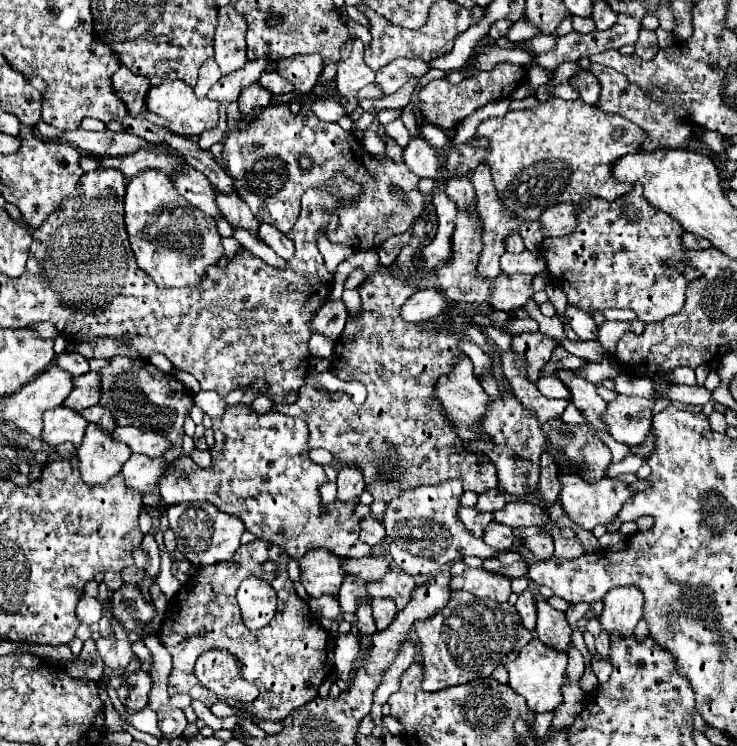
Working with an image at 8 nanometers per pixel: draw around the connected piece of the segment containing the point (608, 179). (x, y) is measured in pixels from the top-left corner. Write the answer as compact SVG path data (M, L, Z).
M550 97L532 109L486 119L476 135L488 137L490 149L476 149L468 143L452 147L446 165L448 173L470 177L474 165L488 163L498 197L514 213L522 213L522 221L536 221L550 205L578 203L586 197L614 201L630 193L632 183L616 181L612 167L622 155L638 153L646 137L638 125L622 115L604 113L582 99L566 101L560 97Z

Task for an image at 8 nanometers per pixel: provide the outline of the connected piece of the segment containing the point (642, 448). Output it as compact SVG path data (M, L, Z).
M650 429L650 431L648 431L648 435L646 435L646 439L644 439L644 443L630 447L630 451L632 451L634 455L638 455L638 457L648 459L648 457L650 457L650 453L654 451L654 439L656 439L656 437L654 437L654 429Z

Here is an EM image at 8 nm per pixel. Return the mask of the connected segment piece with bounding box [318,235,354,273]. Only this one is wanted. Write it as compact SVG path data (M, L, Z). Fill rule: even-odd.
M326 235L318 237L318 249L320 249L320 253L322 253L324 261L326 261L326 267L330 267L332 273L334 273L336 267L354 251L354 249L350 249L350 247L346 247L346 245L334 245L332 241L328 241Z

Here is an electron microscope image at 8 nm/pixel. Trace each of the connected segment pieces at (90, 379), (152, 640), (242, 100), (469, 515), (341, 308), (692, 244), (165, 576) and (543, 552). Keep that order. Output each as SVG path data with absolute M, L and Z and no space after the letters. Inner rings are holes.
M90 371L74 379L74 389L64 405L70 405L74 411L82 411L100 401L100 373Z
M150 635L148 639L144 639L146 647L150 649L154 661L152 661L152 669L150 675L154 679L154 687L152 691L166 691L166 681L168 681L168 673L170 673L170 653L162 647L162 643L158 641L156 635Z
M252 83L242 89L242 93L238 97L238 107L246 117L250 117L254 111L268 107L270 101L272 101L272 91L258 83Z
M460 507L458 517L474 537L482 537L484 529L492 521L492 513L482 513L482 511L474 509L474 507Z
M342 299L328 301L318 313L314 313L314 333L322 333L330 339L338 339L338 333L342 333L342 325L346 325L346 305Z
M684 231L682 233L682 247L686 247L688 251L694 251L694 249L708 249L710 247L710 241L706 241L706 239L702 239L702 237L698 237L698 235L694 235L694 233L688 233L688 231Z
M158 532L155 539L159 545L160 550L160 573L156 583L160 587L162 593L167 599L172 599L174 595L182 588L182 584L173 576L171 572L171 556L166 547L163 545L164 538L162 533Z
M522 527L522 529L514 529L512 533L514 533L514 537L522 537L524 539L524 545L540 561L546 561L552 557L554 553L554 542L550 533L538 529L538 527Z

